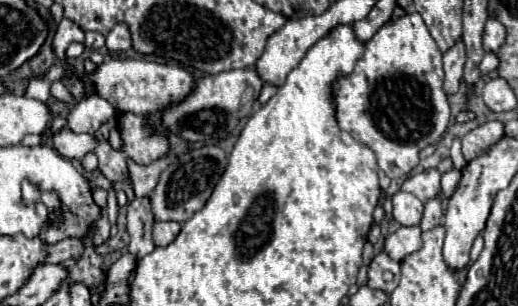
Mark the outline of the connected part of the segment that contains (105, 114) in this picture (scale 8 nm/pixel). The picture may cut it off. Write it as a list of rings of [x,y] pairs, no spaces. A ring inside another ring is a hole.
[[[91,95],[83,101],[79,101],[67,119],[67,129],[73,133],[95,133],[101,123],[109,121],[113,117],[113,105],[99,95]]]

